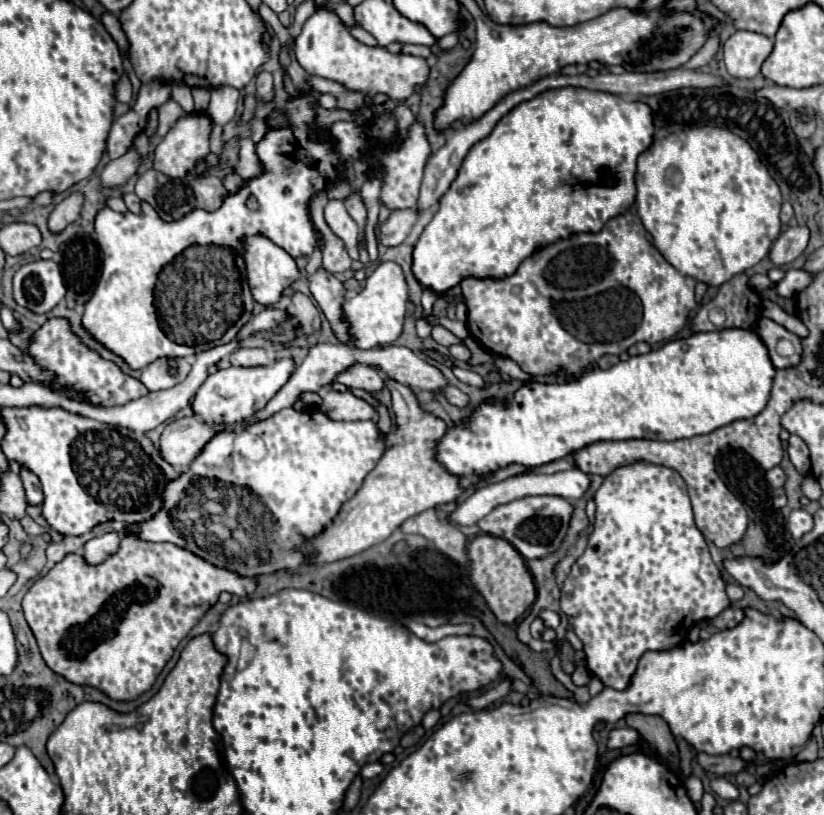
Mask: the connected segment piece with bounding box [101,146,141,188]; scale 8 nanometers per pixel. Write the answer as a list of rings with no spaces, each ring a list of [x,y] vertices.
[[[131,146],[123,156],[111,160],[111,162],[105,166],[105,170],[101,172],[101,180],[103,180],[103,184],[109,186],[109,188],[119,186],[119,184],[123,184],[129,176],[137,174],[139,166],[141,166],[141,156],[137,154],[135,146]]]

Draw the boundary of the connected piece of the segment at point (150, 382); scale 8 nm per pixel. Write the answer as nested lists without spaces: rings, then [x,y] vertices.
[[[159,358],[143,368],[141,382],[149,390],[169,390],[185,380],[191,364],[185,358]]]

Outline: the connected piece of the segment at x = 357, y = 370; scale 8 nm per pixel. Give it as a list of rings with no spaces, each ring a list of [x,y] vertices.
[[[351,366],[351,370],[343,370],[343,374],[339,374],[335,380],[347,388],[361,388],[367,392],[377,392],[385,386],[383,376],[377,374],[377,370],[371,366]]]

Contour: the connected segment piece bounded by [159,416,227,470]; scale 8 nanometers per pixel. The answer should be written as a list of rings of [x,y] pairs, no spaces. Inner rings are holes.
[[[197,416],[173,420],[165,426],[159,438],[159,454],[177,470],[185,470],[211,440],[213,434],[227,430],[225,426],[209,426]]]

